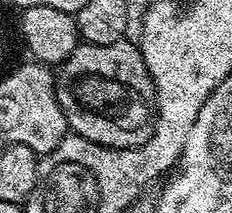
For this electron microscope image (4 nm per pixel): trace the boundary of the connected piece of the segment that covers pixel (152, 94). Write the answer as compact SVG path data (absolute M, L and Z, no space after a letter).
M135 41L105 46L81 44L60 63L55 80L58 104L75 137L115 150L132 150L150 140L154 129L156 89Z

